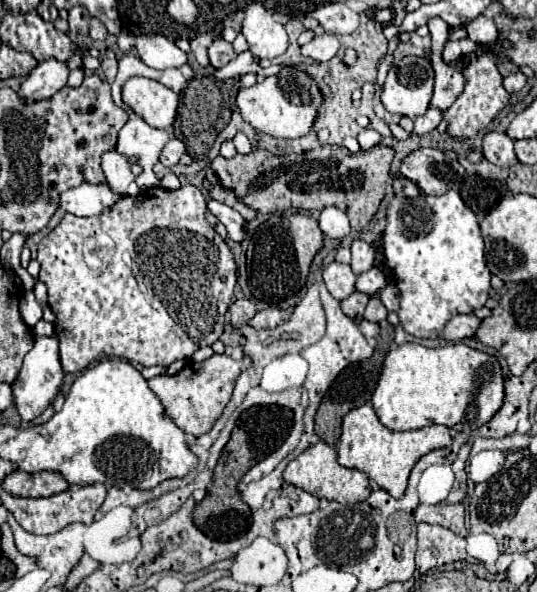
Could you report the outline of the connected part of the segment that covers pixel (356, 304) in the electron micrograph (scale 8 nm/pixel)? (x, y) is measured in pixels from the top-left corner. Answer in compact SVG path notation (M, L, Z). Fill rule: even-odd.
M353 292L349 298L341 300L341 308L343 308L343 312L345 312L349 318L363 316L363 310L365 310L365 306L367 306L367 300L369 300L367 294L363 294L363 292Z

